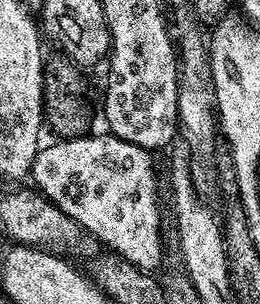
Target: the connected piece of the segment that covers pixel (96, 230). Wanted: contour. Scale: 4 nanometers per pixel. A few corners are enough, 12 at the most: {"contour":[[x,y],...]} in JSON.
{"contour":[[66,137],[35,177],[73,181],[79,220],[137,269],[161,261],[154,154]]}

